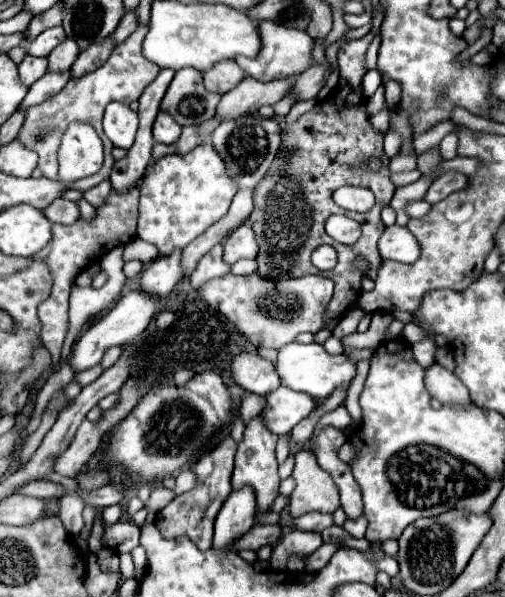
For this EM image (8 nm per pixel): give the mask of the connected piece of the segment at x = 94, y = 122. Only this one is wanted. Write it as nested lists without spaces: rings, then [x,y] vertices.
[[[141,24],[125,42],[121,42],[113,54],[109,56],[109,60],[95,68],[93,72],[89,74],[83,74],[79,78],[73,78],[69,80],[69,84],[65,84],[65,88],[51,96],[49,100],[37,104],[37,106],[31,106],[27,110],[27,118],[25,118],[25,124],[19,132],[19,140],[35,150],[39,154],[39,170],[43,172],[45,178],[49,180],[57,180],[57,148],[59,148],[59,142],[61,142],[61,136],[63,136],[63,130],[67,128],[67,124],[71,124],[73,120],[79,120],[79,122],[87,122],[91,124],[99,138],[103,140],[103,146],[105,146],[105,162],[103,162],[103,168],[93,174],[91,178],[81,178],[73,184],[69,184],[69,188],[75,188],[75,190],[89,190],[93,188],[95,184],[99,184],[101,180],[107,180],[109,178],[109,172],[113,168],[113,156],[111,156],[111,150],[113,150],[113,144],[105,138],[103,134],[103,128],[101,128],[101,120],[103,120],[103,110],[109,102],[123,102],[123,104],[131,104],[135,100],[139,100],[139,96],[143,94],[143,90],[157,78],[159,74],[159,66],[153,64],[151,60],[147,60],[143,54],[141,54],[141,44],[143,44],[143,38],[147,34],[149,26],[147,24]]]

